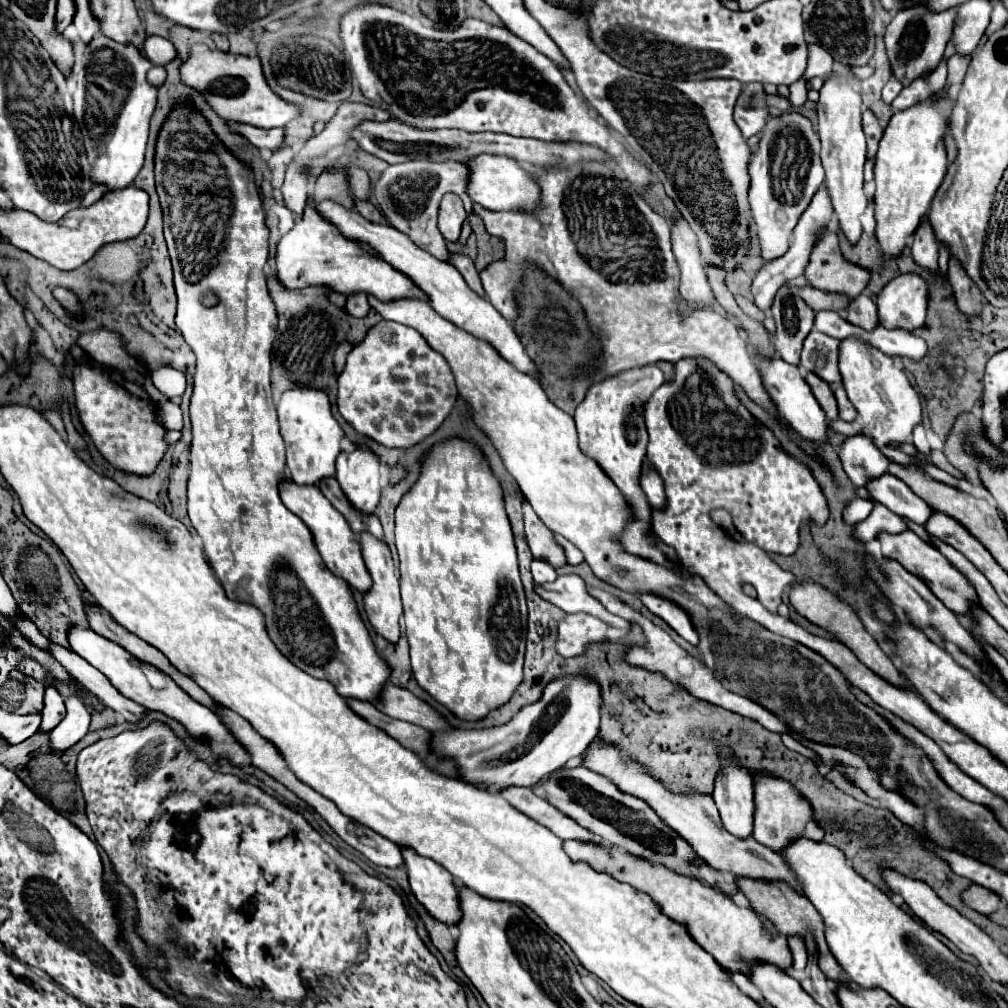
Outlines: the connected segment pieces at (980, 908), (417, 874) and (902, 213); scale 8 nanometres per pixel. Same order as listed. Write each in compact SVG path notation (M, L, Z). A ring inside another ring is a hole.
M976 884L968 886L968 888L962 892L962 902L964 902L968 908L972 908L972 910L984 914L984 916L996 912L998 906L1000 906L1000 898L998 898L998 896L994 896L992 892L988 892L986 888L976 886Z
M412 850L404 852L406 852L406 870L410 878L410 888L416 900L438 922L448 926L458 924L462 918L460 890L454 884L452 874L430 858L422 858Z
M932 96L922 104L894 114L880 140L880 148L874 158L874 218L876 240L884 260L898 258L904 252L908 236L912 236L926 218L930 202L944 180L948 162L942 136L948 128L946 120L938 114L938 104L942 100L944 98Z

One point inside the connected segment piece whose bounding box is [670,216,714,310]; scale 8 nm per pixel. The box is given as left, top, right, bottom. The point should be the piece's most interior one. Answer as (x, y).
(694, 285)

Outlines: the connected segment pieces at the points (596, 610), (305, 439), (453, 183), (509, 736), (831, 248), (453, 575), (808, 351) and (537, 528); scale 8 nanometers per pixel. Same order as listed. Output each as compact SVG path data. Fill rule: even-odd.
M566 574L566 576L558 576L558 580L550 582L550 584L542 584L542 586L534 586L534 592L554 604L556 608L574 614L574 612L586 612L592 616L598 616L600 620L606 620L606 624L628 632L630 624L626 624L622 618L606 612L606 608L602 608L602 604L598 600L594 600L588 592L586 592L586 584L580 576L576 574Z
M292 388L284 392L278 400L280 430L286 442L286 466L292 482L304 486L316 486L320 480L336 474L336 456L340 454L340 442L344 432L336 418L332 416L328 396L318 390Z
M412 160L396 166L388 166L378 182L372 186L372 196L376 206L380 206L384 220L394 226L398 232L406 234L418 248L426 250L440 262L450 262L450 252L442 234L436 228L438 204L446 192L464 194L466 192L466 166L460 162L430 162L430 160ZM428 162L428 164L414 164Z
M566 676L546 686L542 700L522 708L504 726L486 730L446 730L434 732L430 750L436 756L454 760L458 776L464 782L498 794L510 786L532 788L552 772L560 770L570 758L586 750L596 738L600 724L600 688L586 676Z
M830 228L818 236L804 276L812 288L844 294L848 300L860 296L866 290L866 280L870 278L870 274L862 272L862 268L846 264L838 246L838 234Z
M448 440L434 446L422 458L422 476L414 484L414 488L402 498L400 506L396 508L396 550L400 560L400 588L402 588L402 602L404 602L404 628L410 644L410 662L412 662L412 676L422 690L426 690L436 702L446 706L454 716L460 720L484 720L492 710L502 708L506 700L514 694L514 690L522 682L522 664L524 664L524 648L526 648L526 596L522 590L520 574L518 574L518 558L514 548L514 536L504 512L502 504L502 488L498 478L494 478L492 470L488 468L486 460L482 460L482 452L464 440Z
M812 330L804 340L800 366L804 366L808 372L818 374L828 384L840 382L842 376L838 372L838 352L840 340Z
M522 496L522 512L524 512L524 534L534 560L544 560L552 568L566 566L564 550L560 544L556 544L554 532L548 530L546 524L542 524L542 520L538 520L536 512L530 508L524 496Z

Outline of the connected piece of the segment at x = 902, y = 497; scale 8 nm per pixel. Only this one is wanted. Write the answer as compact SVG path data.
M880 476L878 480L872 480L872 484L868 484L866 488L878 502L888 506L892 512L920 526L924 526L934 512L928 502L910 492L910 488L906 488L906 484L902 484L896 476Z

